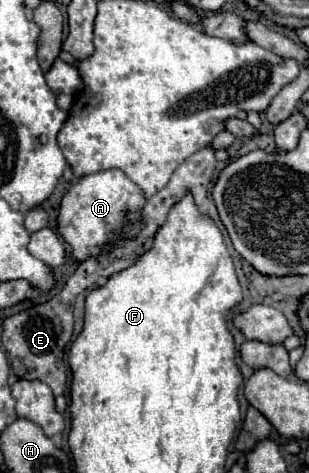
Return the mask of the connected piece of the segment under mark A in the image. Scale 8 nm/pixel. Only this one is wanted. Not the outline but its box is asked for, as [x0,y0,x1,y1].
[57,170,147,262]

